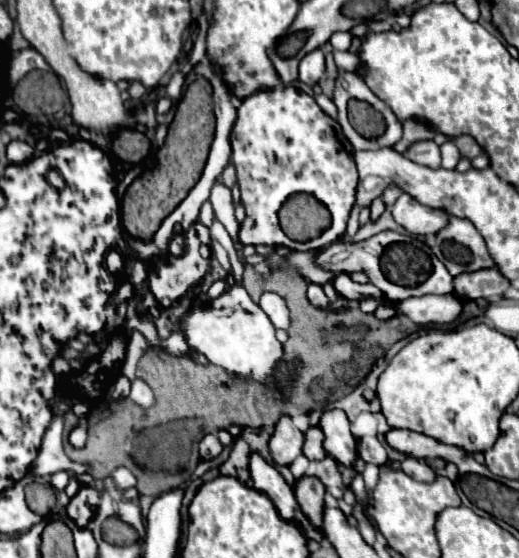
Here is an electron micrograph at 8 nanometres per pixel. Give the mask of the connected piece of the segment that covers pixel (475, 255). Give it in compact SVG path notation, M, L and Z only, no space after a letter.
M451 216L447 226L441 228L435 236L441 248L443 264L451 276L495 266L487 252L485 240L469 220Z

